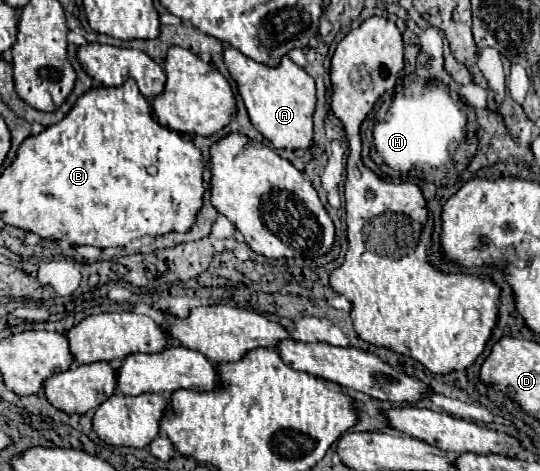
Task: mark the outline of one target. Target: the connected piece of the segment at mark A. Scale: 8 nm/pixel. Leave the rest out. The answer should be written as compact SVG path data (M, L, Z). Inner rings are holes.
M224 46L224 64L238 86L252 126L274 144L274 148L306 150L312 146L312 114L316 106L314 80L296 66L288 56L282 56L278 66L258 64L232 46Z

